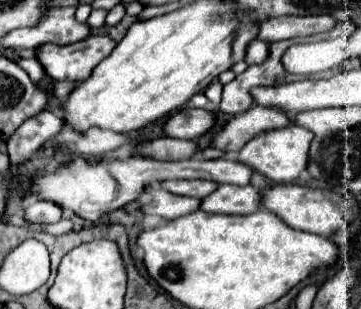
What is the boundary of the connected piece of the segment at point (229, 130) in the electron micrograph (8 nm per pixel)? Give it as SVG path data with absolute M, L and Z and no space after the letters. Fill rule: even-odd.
M251 106L249 110L231 118L211 140L211 146L223 152L239 152L243 144L247 144L257 132L265 132L267 128L283 128L289 126L291 120L277 108L257 108Z

